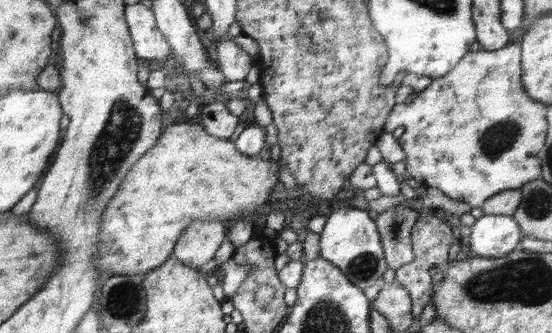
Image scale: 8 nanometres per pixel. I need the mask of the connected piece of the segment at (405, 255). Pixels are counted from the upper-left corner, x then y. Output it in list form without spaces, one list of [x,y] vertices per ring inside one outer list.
[[[398,203],[376,218],[390,268],[396,270],[415,259],[412,228],[415,228],[419,216],[420,212],[414,207]]]

